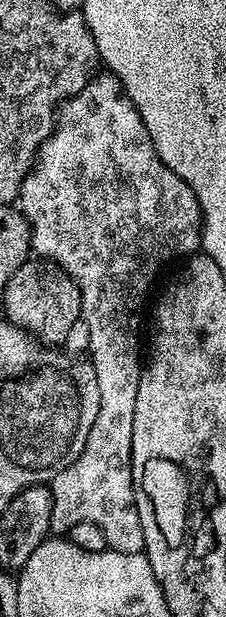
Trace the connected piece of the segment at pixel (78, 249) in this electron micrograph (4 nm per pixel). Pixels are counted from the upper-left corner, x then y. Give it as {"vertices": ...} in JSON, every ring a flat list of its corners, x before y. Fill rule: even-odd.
{"vertices":[[111,74,93,75,88,85,77,96,71,96,58,108,58,119,55,128,48,141,40,148,40,155,36,157,35,165,24,185,20,187,18,197,19,211,28,219,28,225,32,231,32,252,37,257,45,260,53,260,59,268,67,274,78,286,80,291,80,319,82,328,88,331,87,355,92,361,94,370,98,374,98,390,100,391,100,409,94,426,90,426,90,438,86,438,86,446,82,454,71,464,66,466,50,482,52,489,52,513,50,514,50,529,56,534,66,534,78,522,94,522,94,526,102,526,102,534,106,534,106,542,109,549,124,551,126,554,143,553,144,535,142,534,142,522,138,518,138,506,134,498,134,486,132,485,132,443,134,442,134,402,138,402,138,382,142,371,142,352,140,356,140,311,144,308,144,299,160,272,160,264,168,264,171,260,177,262,199,253,202,248,202,217,200,215,200,203,182,178,158,158,154,150,154,142,150,142,150,134,146,134,146,126,134,106,134,102,124,93,118,77]]}

